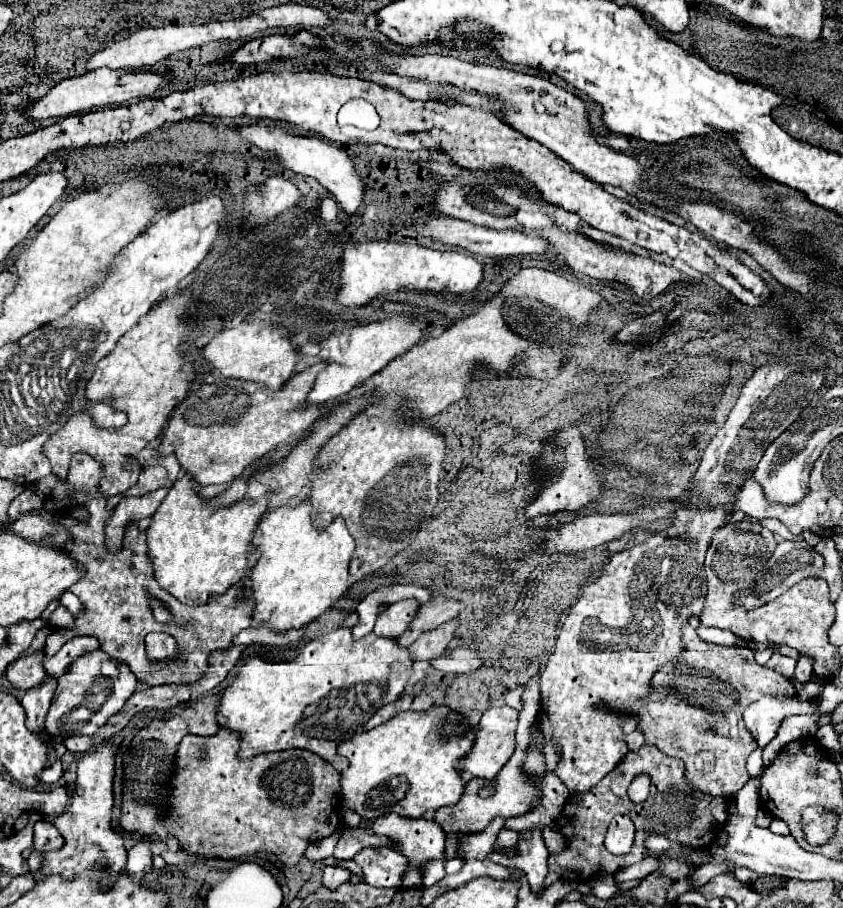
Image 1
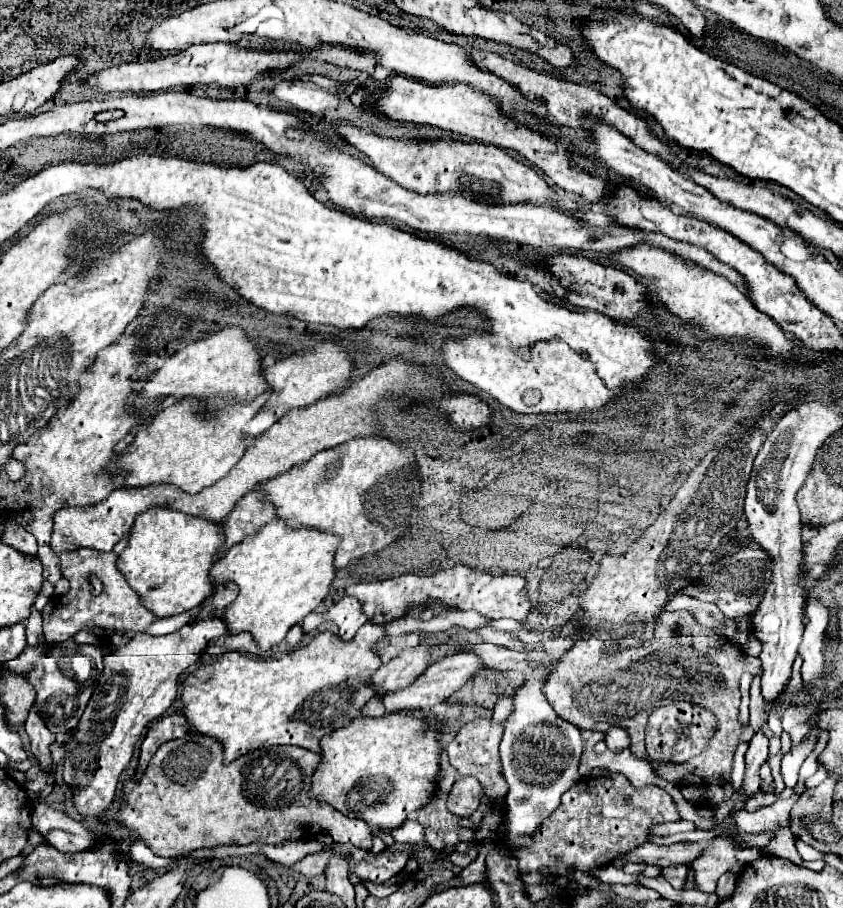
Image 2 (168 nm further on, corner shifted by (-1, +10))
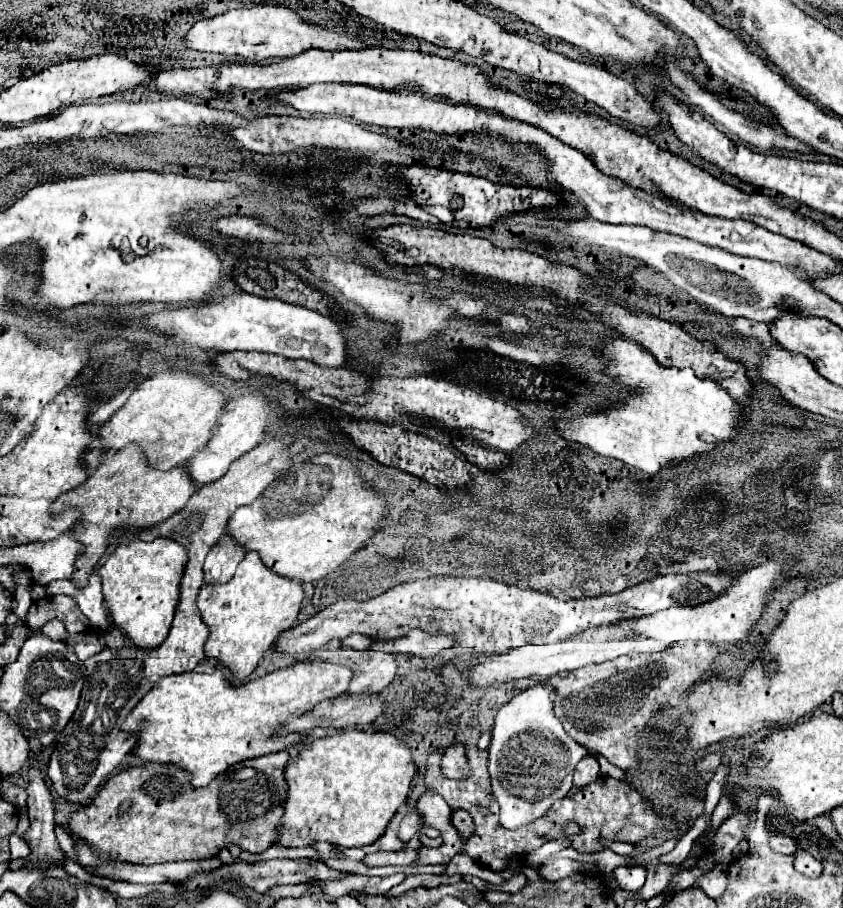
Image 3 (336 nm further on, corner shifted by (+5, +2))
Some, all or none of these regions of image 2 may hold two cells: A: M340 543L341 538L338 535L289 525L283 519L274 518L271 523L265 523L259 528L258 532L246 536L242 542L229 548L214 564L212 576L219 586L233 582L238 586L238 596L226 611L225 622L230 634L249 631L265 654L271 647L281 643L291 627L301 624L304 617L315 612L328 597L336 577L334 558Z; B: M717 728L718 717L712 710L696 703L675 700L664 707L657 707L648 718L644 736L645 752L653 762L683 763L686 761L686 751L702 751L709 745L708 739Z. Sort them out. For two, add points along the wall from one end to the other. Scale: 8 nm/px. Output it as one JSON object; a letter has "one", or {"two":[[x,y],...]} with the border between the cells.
{"A":"one","B":"one"}

